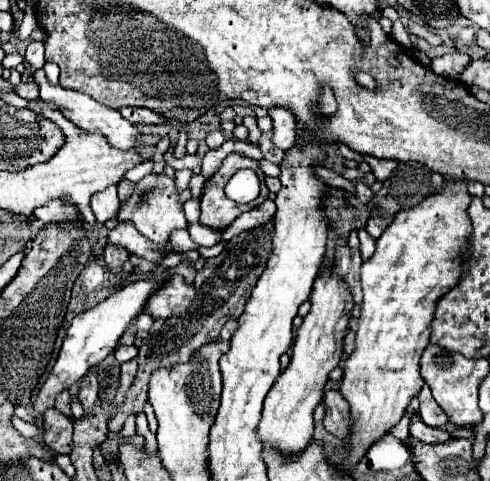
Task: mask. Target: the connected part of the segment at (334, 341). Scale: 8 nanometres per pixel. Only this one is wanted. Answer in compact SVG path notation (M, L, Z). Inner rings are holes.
M324 271L316 281L310 295L310 313L304 317L304 323L296 331L296 341L292 347L290 365L280 373L270 393L264 399L262 419L256 429L262 445L270 445L278 453L292 457L300 455L306 445L312 441L314 431L314 409L322 401L324 383L328 381L328 373L338 367L342 355L342 337L348 329L350 311L354 301L350 291L342 279L338 279L332 271Z

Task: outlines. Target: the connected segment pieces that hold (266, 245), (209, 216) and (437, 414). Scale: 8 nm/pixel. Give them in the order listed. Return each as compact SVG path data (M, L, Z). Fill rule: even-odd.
M270 219L264 225L254 227L250 231L242 231L240 235L236 235L234 239L230 239L226 243L224 251L218 257L204 261L204 267L200 271L196 271L196 281L194 281L194 287L198 289L198 297L194 299L186 319L182 319L182 317L166 319L160 331L150 333L142 341L140 353L138 353L136 379L134 379L130 391L126 393L124 403L110 417L108 433L120 435L128 415L138 415L144 411L148 379L156 369L164 369L164 367L172 369L172 365L190 361L192 353L196 353L202 345L220 339L220 329L224 327L224 323L228 323L230 319L238 319L244 313L246 301L250 299L250 293L252 293L254 285L258 283L260 275L264 273L268 257L272 253L272 237L274 237L274 219Z
M230 155L230 157L226 157L224 163L222 163L222 167L206 181L204 193L200 197L200 211L202 211L200 223L208 225L208 227L214 227L214 229L224 229L240 213L258 207L264 199L268 199L268 189L266 189L266 185L264 185L262 179L264 179L264 173L262 173L262 169L258 167L258 163L254 159L248 159L248 157L242 157L242 155ZM238 169L254 169L256 175L260 177L260 183L262 183L260 195L252 203L248 203L248 205L234 203L232 199L228 199L224 195L224 185L228 183L228 179Z
M424 385L422 391L420 391L420 395L418 395L418 399L420 399L418 415L420 415L420 419L422 419L426 425L430 425L430 427L442 427L442 425L448 423L444 411L442 411L442 409L436 405L436 401L434 401L434 397L432 397L432 393L430 393L430 387Z

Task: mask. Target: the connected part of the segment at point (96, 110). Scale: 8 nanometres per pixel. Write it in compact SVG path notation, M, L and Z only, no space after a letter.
M42 69L34 73L34 81L40 85L40 99L54 101L58 107L62 107L62 113L64 113L70 121L74 121L80 129L84 129L84 131L88 131L88 133L100 133L100 135L104 135L104 137L108 139L108 143L110 143L112 147L116 147L116 149L122 149L122 151L132 151L132 149L136 149L138 155L142 157L142 161L154 159L154 155L156 155L156 145L140 145L142 133L138 131L136 125L132 125L130 121L126 121L116 109L110 109L110 107L106 107L106 105L94 101L94 99L92 99L90 95L86 95L86 93L78 93L78 91L72 91L72 89L62 89L60 85L50 85L50 83L46 81L46 75L44 75Z

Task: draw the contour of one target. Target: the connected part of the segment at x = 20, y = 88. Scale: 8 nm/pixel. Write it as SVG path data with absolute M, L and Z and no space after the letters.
M22 81L20 85L16 85L16 91L24 99L36 99L38 97L38 85L34 85L34 81Z

